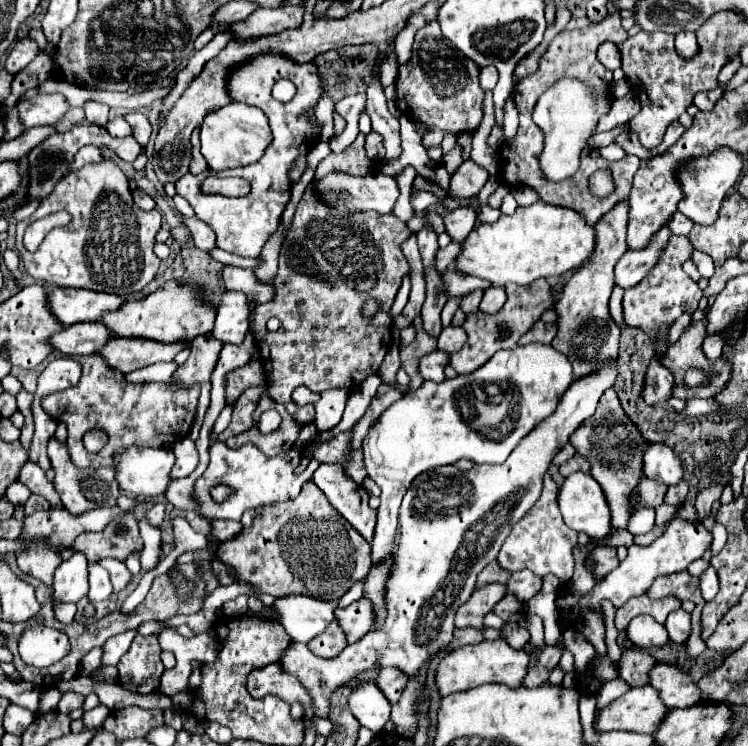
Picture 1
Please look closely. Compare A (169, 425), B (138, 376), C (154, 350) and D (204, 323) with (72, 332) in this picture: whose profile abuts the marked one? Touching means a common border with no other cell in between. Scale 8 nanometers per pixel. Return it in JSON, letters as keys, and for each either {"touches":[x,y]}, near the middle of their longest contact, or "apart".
{"A":{"touches":[85,354]},"B":"apart","C":{"touches":[102,344]},"D":{"touches":[105,327]}}

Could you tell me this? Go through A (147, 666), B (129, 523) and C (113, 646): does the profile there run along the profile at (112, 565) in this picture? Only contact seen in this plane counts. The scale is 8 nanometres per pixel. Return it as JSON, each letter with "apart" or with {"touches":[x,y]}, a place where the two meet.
{"A":"apart","B":{"touches":[110,557]},"C":"apart"}

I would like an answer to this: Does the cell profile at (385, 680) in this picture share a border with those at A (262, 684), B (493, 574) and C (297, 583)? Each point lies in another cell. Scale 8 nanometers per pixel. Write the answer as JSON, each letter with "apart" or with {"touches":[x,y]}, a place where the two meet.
{"A":"apart","B":"apart","C":"apart"}

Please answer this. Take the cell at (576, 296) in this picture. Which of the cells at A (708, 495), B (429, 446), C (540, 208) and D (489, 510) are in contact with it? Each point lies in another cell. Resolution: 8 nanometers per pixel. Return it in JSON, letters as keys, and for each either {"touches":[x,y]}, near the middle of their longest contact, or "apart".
{"A":"apart","B":{"touches":[567,358]},"C":{"touches":[590,253]},"D":{"touches":[597,368]}}

